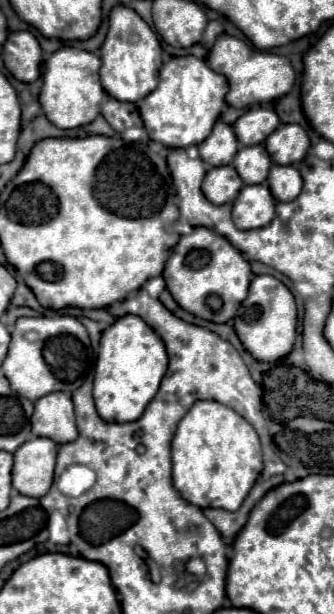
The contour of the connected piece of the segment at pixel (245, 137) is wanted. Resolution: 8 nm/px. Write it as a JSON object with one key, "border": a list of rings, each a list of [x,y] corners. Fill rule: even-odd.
{"border":[[[255,106],[249,112],[245,112],[237,122],[233,124],[233,130],[237,134],[237,140],[243,146],[253,146],[253,144],[263,144],[265,138],[279,126],[279,118],[275,110]]]}

